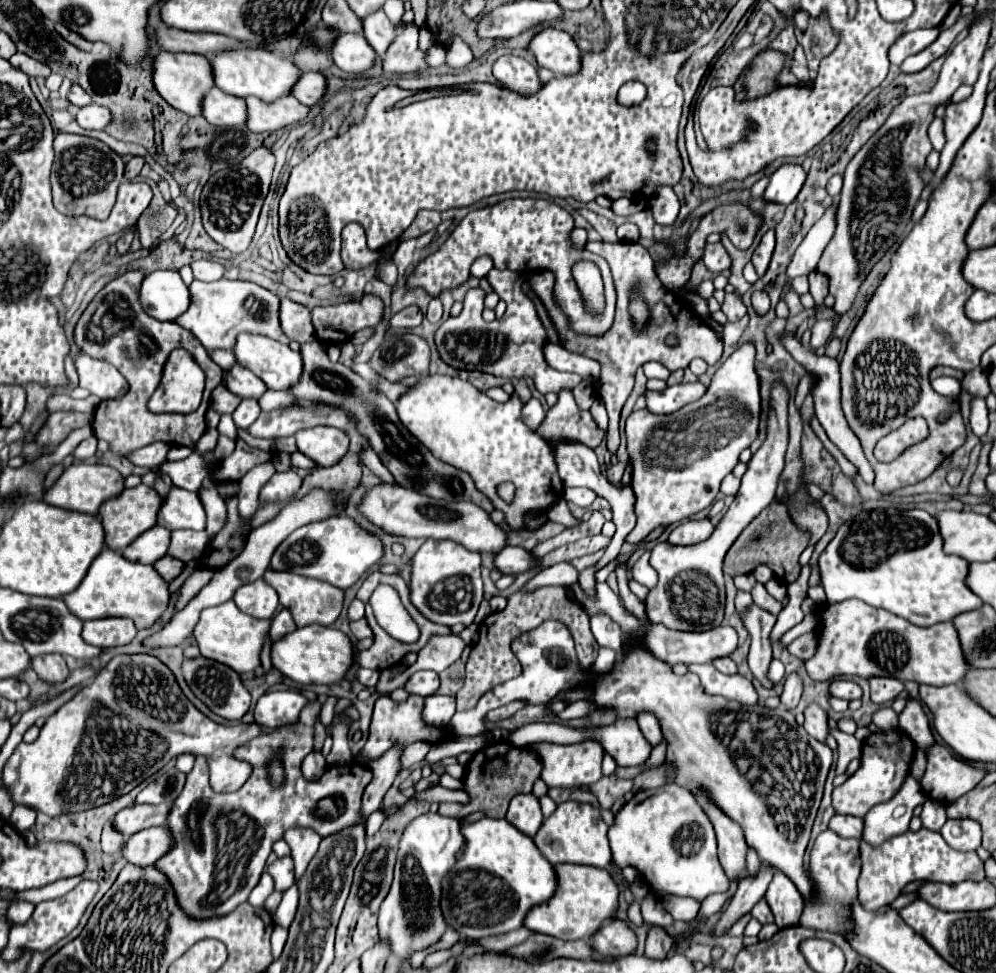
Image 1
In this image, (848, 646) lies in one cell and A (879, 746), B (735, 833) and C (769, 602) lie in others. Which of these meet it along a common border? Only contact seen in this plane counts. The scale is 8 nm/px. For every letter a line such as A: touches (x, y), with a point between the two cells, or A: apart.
A: apart
B: apart
C: apart

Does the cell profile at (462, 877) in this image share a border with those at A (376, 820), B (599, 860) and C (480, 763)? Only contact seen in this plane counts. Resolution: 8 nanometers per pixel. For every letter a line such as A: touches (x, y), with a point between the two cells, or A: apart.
A: apart
B: touches (541, 852)
C: touches (494, 817)

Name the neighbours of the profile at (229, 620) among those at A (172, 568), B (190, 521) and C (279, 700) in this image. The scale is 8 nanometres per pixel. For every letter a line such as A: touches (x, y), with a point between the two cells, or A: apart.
A: apart
B: apart
C: apart

